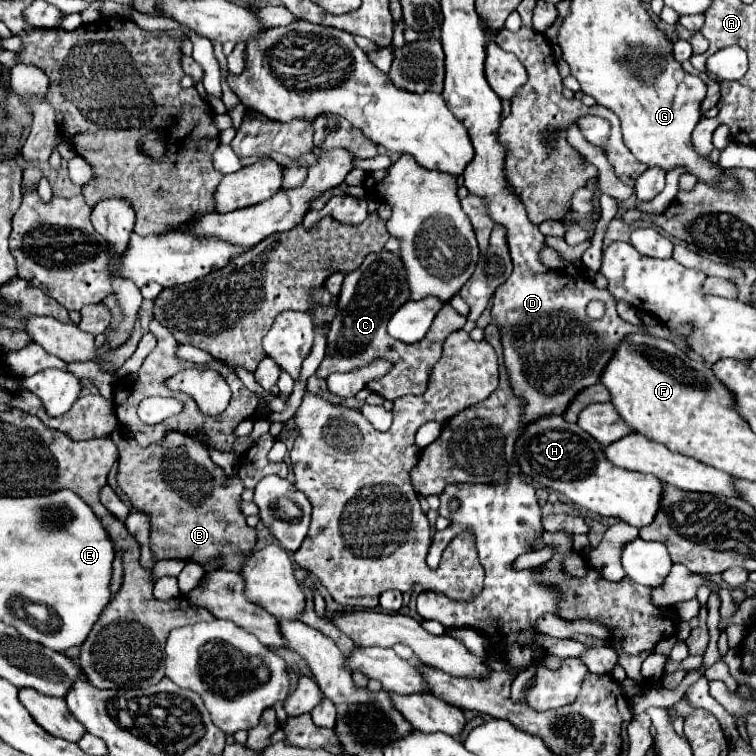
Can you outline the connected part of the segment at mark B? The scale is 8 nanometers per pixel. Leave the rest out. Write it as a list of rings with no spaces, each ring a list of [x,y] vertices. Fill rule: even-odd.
[[[117,423],[111,439],[119,449],[119,487],[125,491],[133,507],[151,515],[151,551],[155,553],[155,559],[183,559],[195,563],[221,559],[223,569],[241,571],[245,557],[255,549],[257,543],[255,529],[245,523],[245,515],[239,509],[243,493],[241,479],[227,477],[221,467],[213,465],[209,449],[199,439],[179,431],[167,431],[161,443],[139,447],[139,443],[131,439],[129,429]]]

